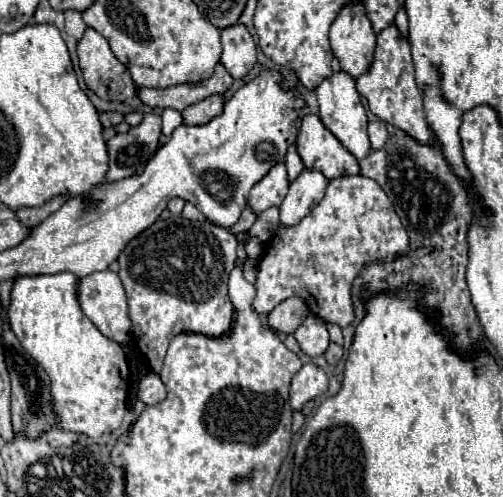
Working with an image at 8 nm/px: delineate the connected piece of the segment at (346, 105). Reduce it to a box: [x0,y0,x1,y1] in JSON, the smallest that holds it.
[317,72,371,160]

